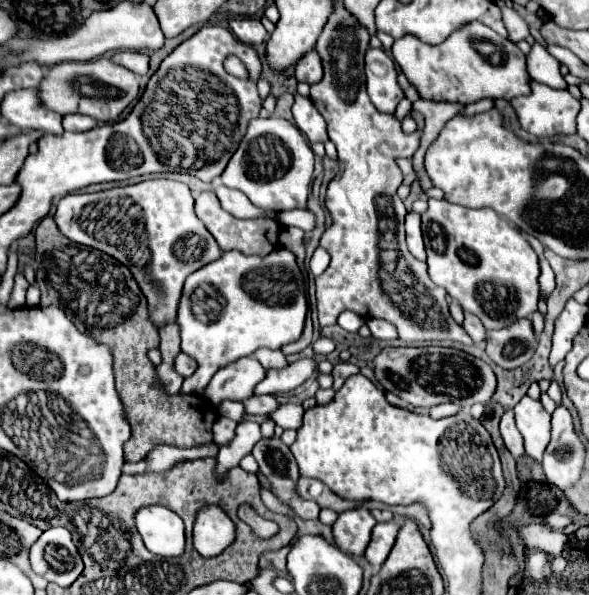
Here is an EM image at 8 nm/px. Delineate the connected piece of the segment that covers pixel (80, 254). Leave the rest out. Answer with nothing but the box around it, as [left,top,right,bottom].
[35,215,217,463]

